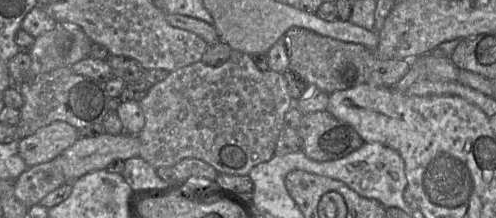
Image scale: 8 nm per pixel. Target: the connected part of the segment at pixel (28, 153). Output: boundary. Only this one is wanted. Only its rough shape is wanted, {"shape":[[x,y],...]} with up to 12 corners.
{"shape":[[55,121],[18,140],[28,167],[49,162],[72,146],[78,132]]}

